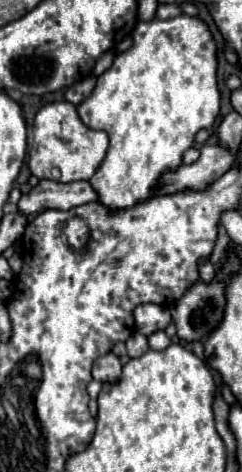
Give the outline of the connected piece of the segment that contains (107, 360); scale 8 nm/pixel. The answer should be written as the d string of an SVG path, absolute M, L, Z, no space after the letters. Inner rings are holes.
M106 353L94 361L92 377L100 383L106 383L106 381L112 383L120 377L120 373L122 373L122 363L114 353Z

